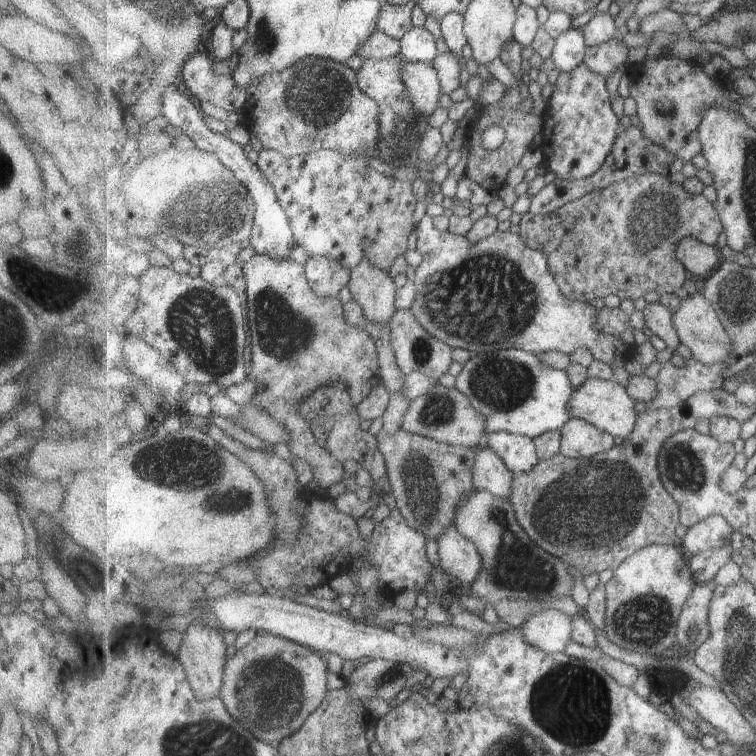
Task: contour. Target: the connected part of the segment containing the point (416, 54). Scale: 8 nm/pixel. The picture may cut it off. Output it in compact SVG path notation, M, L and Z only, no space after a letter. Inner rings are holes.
M423 26L411 28L400 41L400 56L409 62L432 63L440 55L436 36Z

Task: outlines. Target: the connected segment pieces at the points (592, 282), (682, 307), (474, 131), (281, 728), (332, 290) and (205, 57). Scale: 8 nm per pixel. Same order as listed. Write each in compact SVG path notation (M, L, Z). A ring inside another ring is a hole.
M643 173L590 192L547 216L527 212L516 229L526 240L527 246L547 254L551 272L571 300L591 302L596 298L615 298L617 295L619 299L634 301L645 298L645 294L651 294L651 290L659 294L673 294L687 279L694 279L679 260L679 243L694 237L717 247L724 224L714 203L707 200L704 194L689 192L683 184L671 182L669 176Z
M696 292L680 300L679 308L673 314L673 324L675 324L681 343L687 346L692 357L697 358L703 364L717 364L717 362L725 362L727 358L731 358L731 352L733 352L731 335L704 293Z
M518 86L506 87L501 100L484 106L481 118L466 132L469 152L465 176L493 194L506 184L509 172L521 164L521 158L527 154L527 150L533 147L535 136L543 130L543 118L541 118L541 115L536 116L533 113L523 112L521 102L523 102L523 98L521 98ZM489 126L501 126L505 130L505 134L507 134L505 144L501 148L497 148L497 150L487 150L483 144L483 138L481 138Z
M259 632L253 642L249 642L245 648L239 648L231 657L227 657L227 666L225 666L225 674L223 674L223 688L221 688L221 698L226 704L228 711L246 728L249 729L257 738L278 745L284 738L289 737L297 732L310 714L321 706L321 702L325 700L325 692L327 692L327 662L323 660L323 656L319 656L319 652L311 647L303 646L290 639L286 639L275 634Z
M328 256L308 257L304 265L311 288L319 296L325 296L325 298L337 296L351 280L349 266L341 266L341 262Z
M197 50L184 63L179 78L200 101L208 100L226 112L241 113L247 102L247 87L239 86L231 73L214 75L211 69L213 60L213 55Z

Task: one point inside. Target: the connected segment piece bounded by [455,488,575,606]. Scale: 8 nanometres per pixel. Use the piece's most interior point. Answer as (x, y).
(514, 566)

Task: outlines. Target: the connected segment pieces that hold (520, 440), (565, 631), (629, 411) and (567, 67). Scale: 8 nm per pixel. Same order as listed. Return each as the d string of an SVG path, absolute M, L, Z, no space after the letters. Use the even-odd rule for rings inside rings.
M503 431L488 433L487 437L488 447L495 450L515 474L525 474L539 464L541 458L533 438Z
M543 610L533 614L527 622L517 626L523 632L525 642L548 653L565 653L573 641L573 617L555 610Z
M589 377L581 388L575 390L567 410L569 410L572 418L580 418L601 430L606 430L613 436L625 439L634 432L638 421L638 412L635 410L637 402L635 401L630 394L627 394L626 387L617 383L616 380L605 382L605 380L599 380L599 378Z
M571 29L555 39L551 58L559 71L571 72L584 62L588 47L584 34Z

